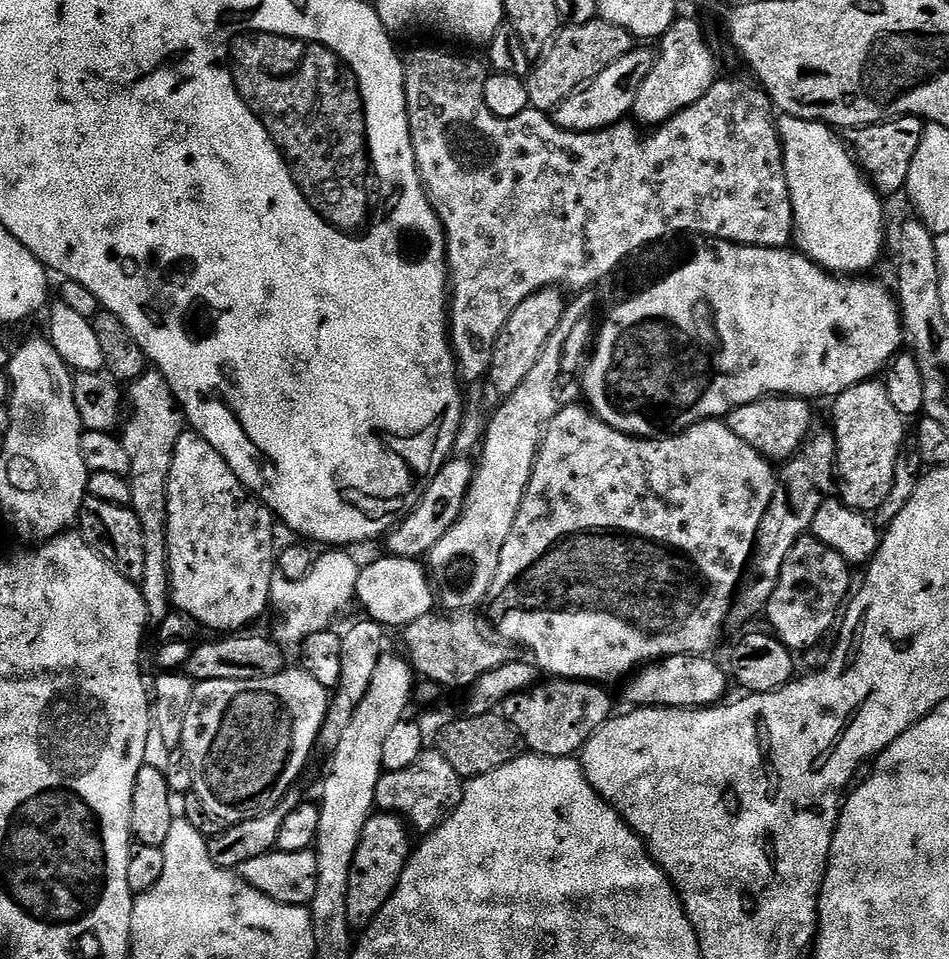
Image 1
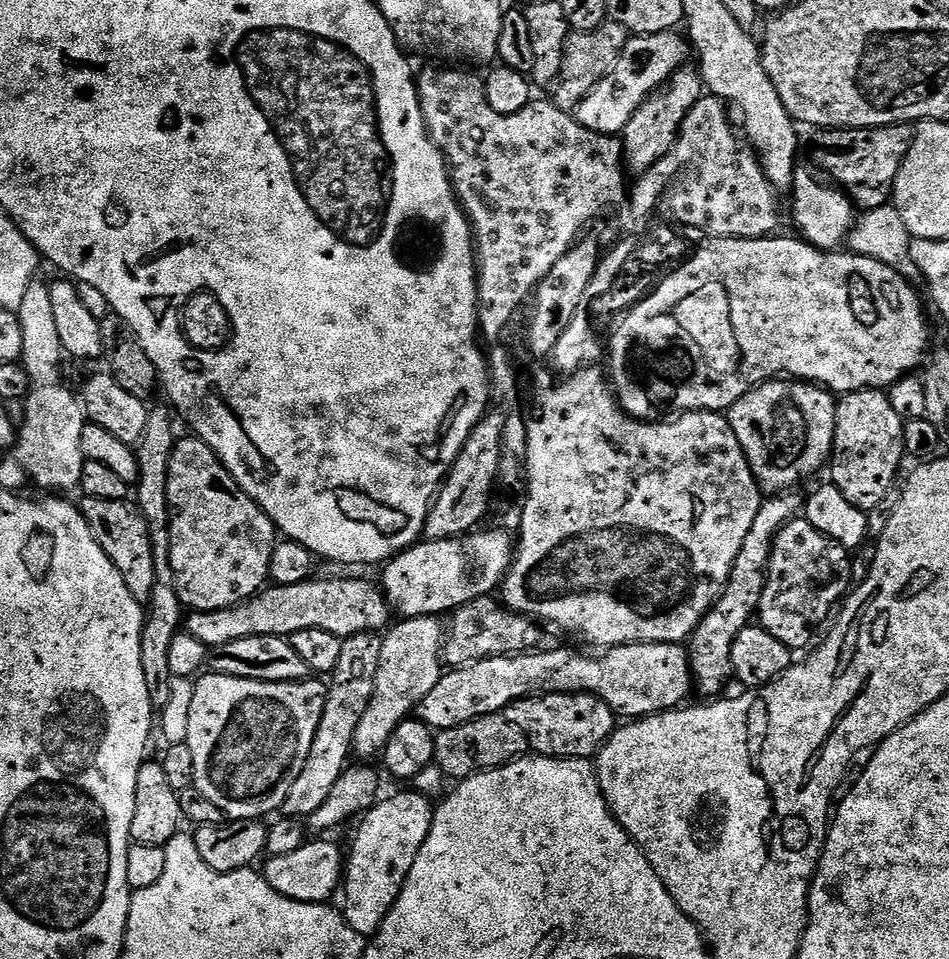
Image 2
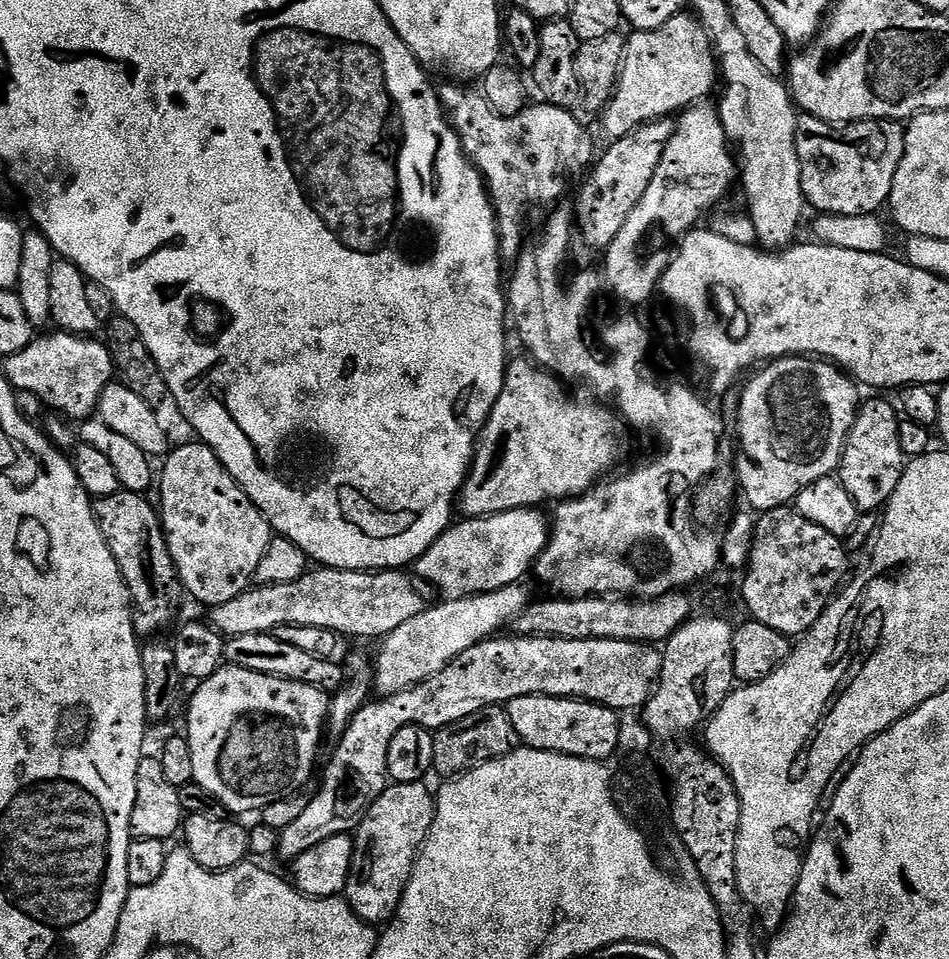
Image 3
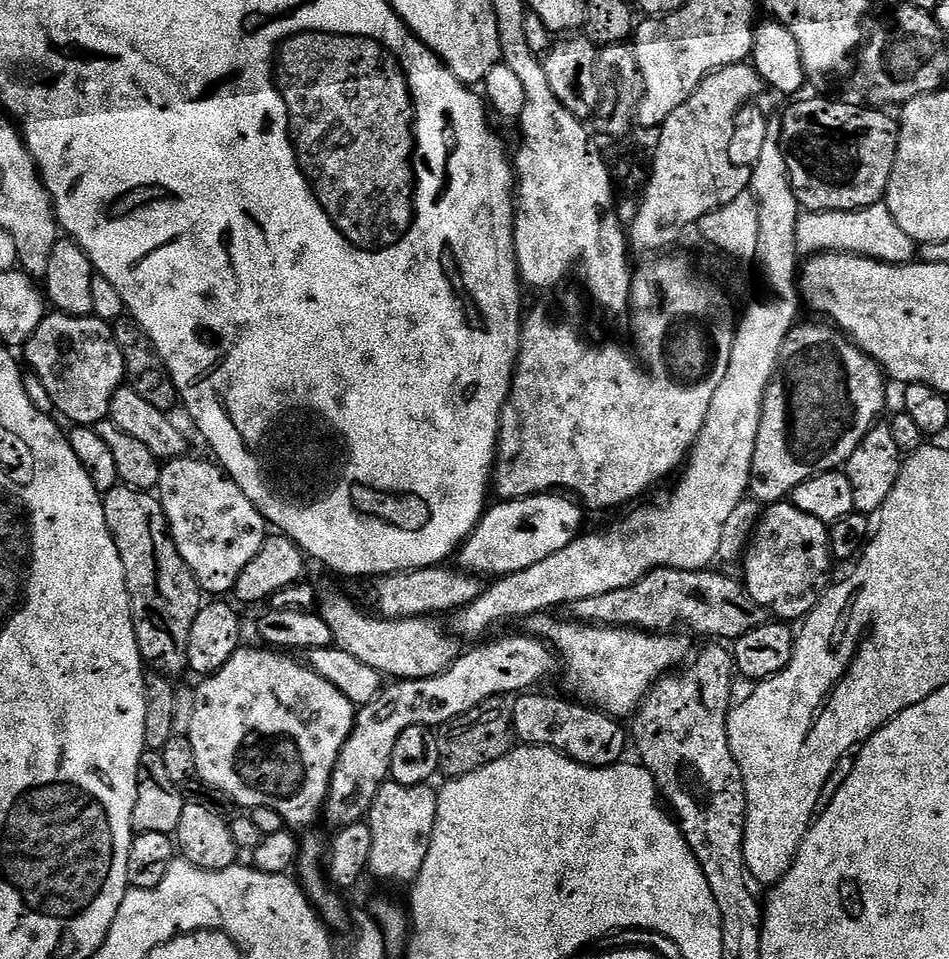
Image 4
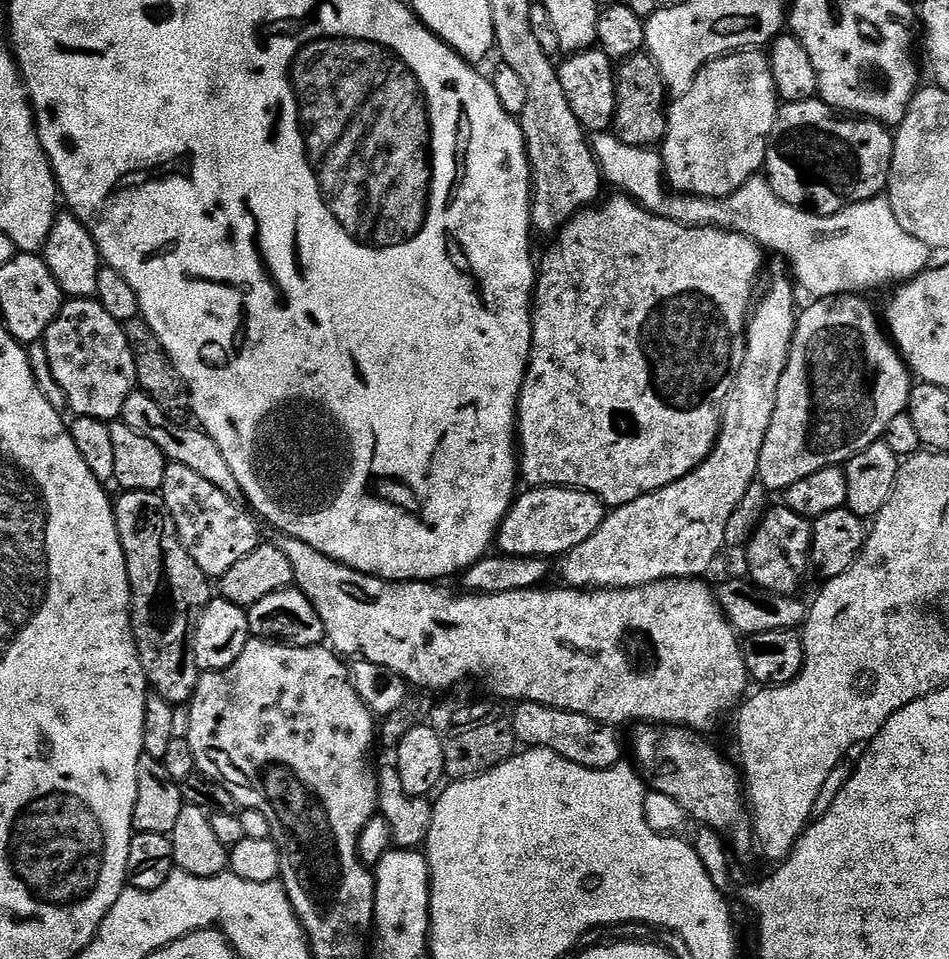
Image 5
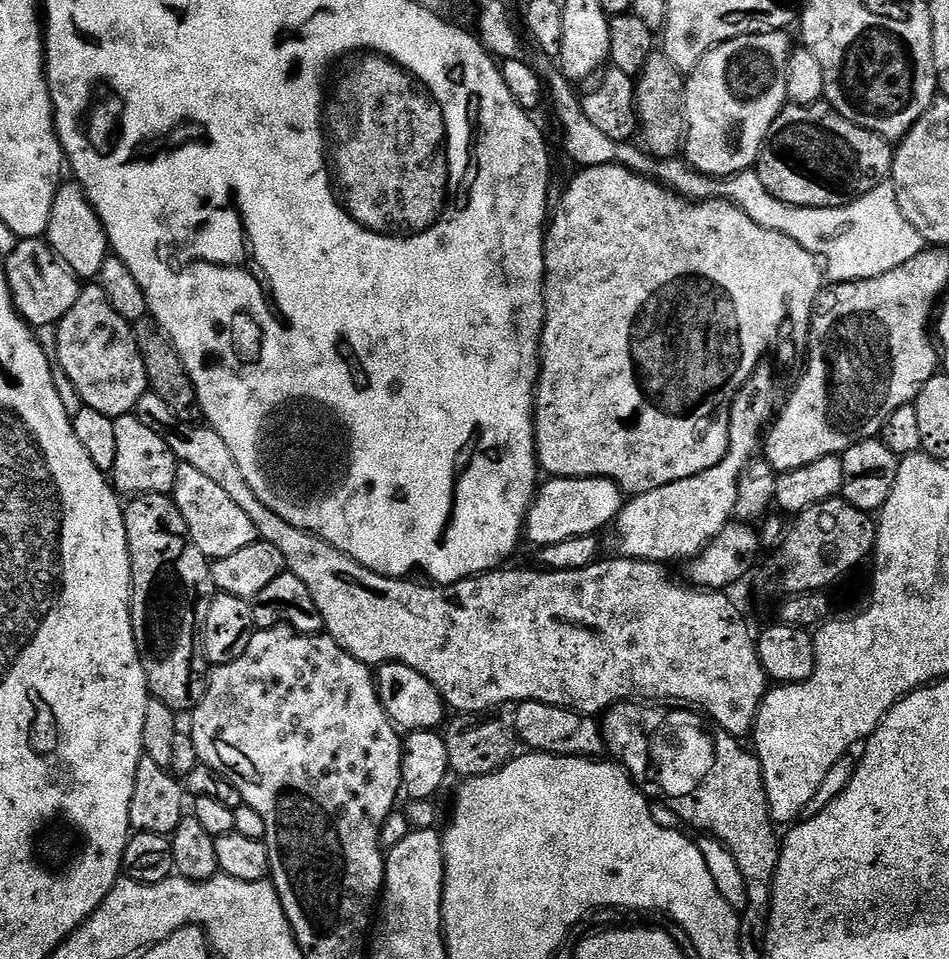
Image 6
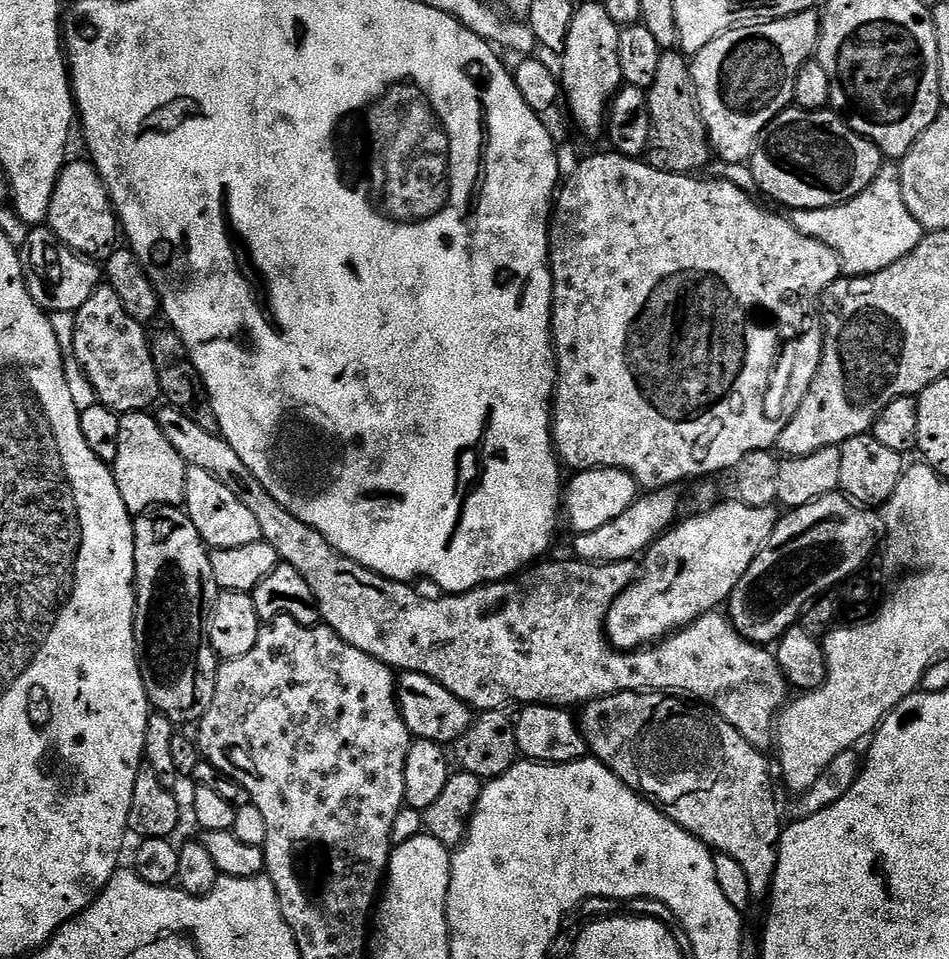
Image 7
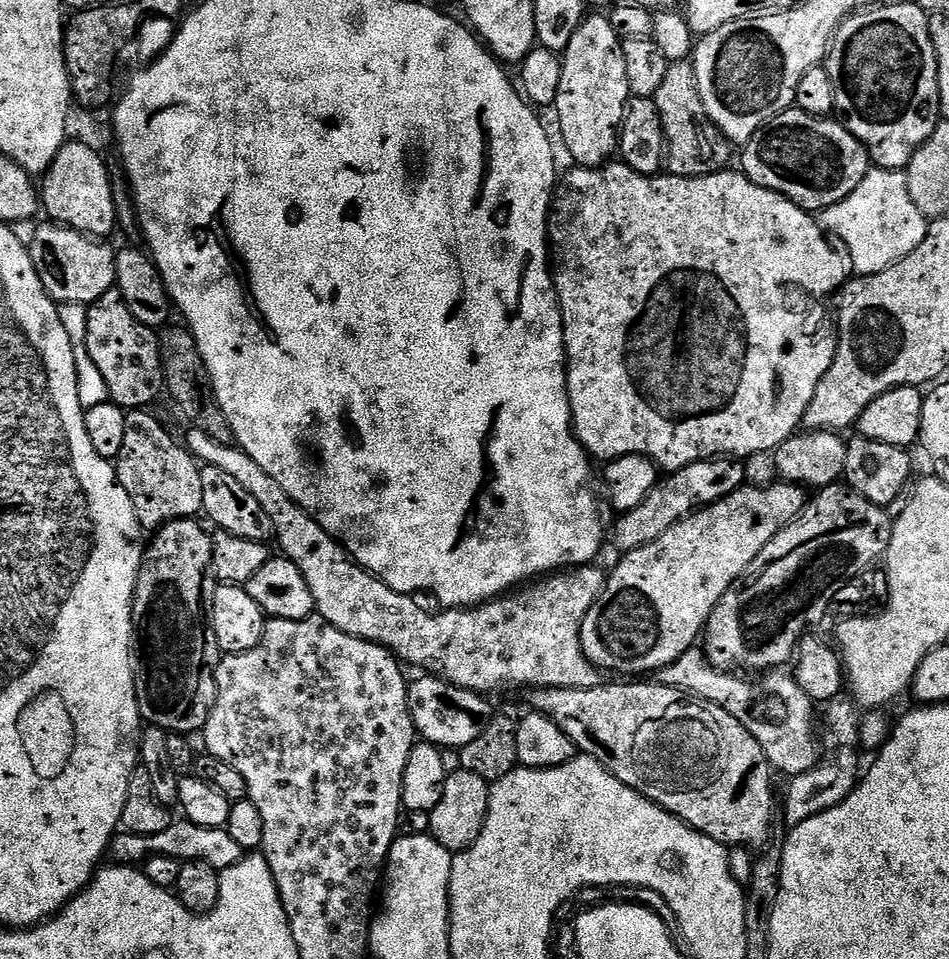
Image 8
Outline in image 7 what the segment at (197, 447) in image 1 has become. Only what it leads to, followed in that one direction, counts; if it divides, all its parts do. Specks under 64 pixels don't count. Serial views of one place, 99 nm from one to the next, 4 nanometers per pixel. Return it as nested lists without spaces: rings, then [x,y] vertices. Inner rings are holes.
[[[189,467],[186,474],[186,498],[182,507],[190,522],[198,526],[198,534],[209,549],[234,550],[234,546],[250,546],[250,542],[262,539],[254,510],[250,510],[250,506],[246,506],[246,502],[242,502],[240,495],[230,490],[230,486],[218,482],[218,478],[206,470]]]

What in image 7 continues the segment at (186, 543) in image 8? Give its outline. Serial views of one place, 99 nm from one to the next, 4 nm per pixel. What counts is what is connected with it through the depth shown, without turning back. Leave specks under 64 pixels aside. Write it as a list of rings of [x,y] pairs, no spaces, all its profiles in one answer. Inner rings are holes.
[[[177,506],[175,508],[154,508],[150,512],[141,512],[135,517],[134,520],[134,562],[136,563],[136,617],[134,618],[134,634],[136,635],[136,659],[140,661],[140,673],[142,674],[142,682],[144,683],[144,689],[148,695],[148,703],[159,715],[170,718],[170,722],[177,726],[183,726],[183,724],[195,725],[197,722],[204,719],[206,710],[210,706],[210,702],[214,702],[214,690],[216,689],[216,669],[218,667],[218,657],[215,650],[210,646],[210,638],[208,637],[208,629],[206,627],[206,613],[210,608],[210,595],[208,591],[213,591],[214,585],[212,582],[212,567],[210,566],[210,549],[205,544],[203,538],[198,534],[198,526],[194,526],[194,522],[190,522],[187,512],[183,507]]]

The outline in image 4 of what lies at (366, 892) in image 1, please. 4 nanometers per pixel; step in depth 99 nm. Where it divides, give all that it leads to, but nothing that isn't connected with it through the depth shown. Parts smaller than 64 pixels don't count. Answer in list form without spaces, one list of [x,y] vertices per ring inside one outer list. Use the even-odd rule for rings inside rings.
[[[387,780],[375,795],[366,823],[371,830],[369,875],[386,882],[413,883],[429,853],[430,838],[437,820],[437,789],[428,784],[404,787]]]

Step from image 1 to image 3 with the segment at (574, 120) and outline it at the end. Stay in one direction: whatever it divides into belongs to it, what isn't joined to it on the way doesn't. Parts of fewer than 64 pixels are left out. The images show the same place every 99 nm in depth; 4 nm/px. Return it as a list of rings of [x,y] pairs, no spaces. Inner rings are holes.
[[[681,14],[670,18],[659,30],[633,31],[631,35],[626,40],[616,90],[602,113],[604,132],[612,140],[652,120],[675,117],[685,108],[711,97],[708,95],[712,87],[718,84],[718,60],[703,24],[695,15]]]

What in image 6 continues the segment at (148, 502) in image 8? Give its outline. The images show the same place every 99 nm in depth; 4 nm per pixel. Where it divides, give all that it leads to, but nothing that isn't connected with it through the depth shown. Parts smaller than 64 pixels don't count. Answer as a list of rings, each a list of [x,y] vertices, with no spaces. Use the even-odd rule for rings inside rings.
[[[135,414],[118,416],[114,419],[114,431],[118,441],[118,455],[114,461],[114,470],[110,474],[110,483],[117,493],[128,498],[149,496],[150,494],[169,495],[176,481],[176,455],[154,434],[154,430],[142,426]]]

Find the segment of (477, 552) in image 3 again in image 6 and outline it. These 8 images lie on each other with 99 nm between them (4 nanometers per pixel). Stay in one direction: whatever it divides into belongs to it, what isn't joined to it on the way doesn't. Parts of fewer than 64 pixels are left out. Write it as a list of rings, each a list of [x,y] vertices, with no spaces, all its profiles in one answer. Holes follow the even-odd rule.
[[[560,477],[549,479],[539,487],[525,520],[525,537],[538,545],[538,548],[545,548],[557,545],[570,538],[579,536],[590,536],[599,533],[599,528],[604,528],[613,523],[619,516],[621,508],[626,503],[625,493],[620,491],[613,480],[566,480]]]

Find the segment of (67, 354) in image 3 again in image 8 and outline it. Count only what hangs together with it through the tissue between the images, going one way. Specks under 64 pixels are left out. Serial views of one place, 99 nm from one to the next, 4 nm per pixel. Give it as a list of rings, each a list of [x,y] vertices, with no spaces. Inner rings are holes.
[[[111,288],[88,308],[86,350],[94,358],[94,366],[106,378],[111,403],[125,410],[144,410],[165,391],[164,365],[160,357],[157,329],[145,328],[137,322],[117,288]]]

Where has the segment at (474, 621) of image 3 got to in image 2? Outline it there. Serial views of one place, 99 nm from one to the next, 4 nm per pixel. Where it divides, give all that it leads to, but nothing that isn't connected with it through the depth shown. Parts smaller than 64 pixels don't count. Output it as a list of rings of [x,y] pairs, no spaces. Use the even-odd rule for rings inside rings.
[[[434,616],[401,619],[383,633],[378,674],[374,679],[373,697],[354,734],[352,751],[356,756],[379,757],[390,734],[403,720],[415,713],[416,707],[438,686],[442,675],[442,624]]]

